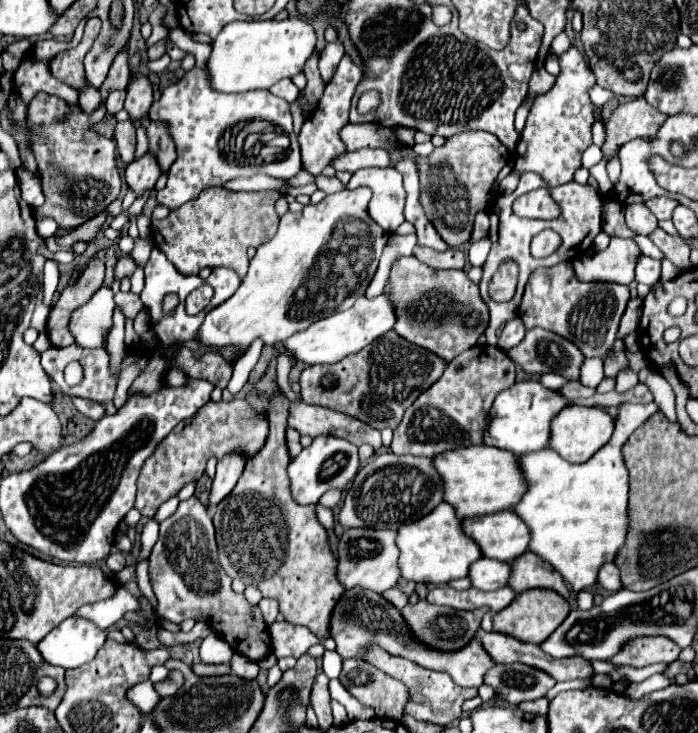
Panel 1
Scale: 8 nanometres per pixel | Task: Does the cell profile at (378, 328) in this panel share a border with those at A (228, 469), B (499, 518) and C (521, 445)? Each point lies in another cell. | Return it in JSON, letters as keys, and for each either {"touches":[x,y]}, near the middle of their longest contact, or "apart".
{"A":"apart","B":"apart","C":"apart"}

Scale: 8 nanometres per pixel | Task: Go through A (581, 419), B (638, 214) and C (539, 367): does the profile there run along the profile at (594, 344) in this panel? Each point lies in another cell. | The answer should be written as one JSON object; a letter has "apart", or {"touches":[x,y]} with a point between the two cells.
{"A":"apart","B":"apart","C":{"touches":[562,336]}}

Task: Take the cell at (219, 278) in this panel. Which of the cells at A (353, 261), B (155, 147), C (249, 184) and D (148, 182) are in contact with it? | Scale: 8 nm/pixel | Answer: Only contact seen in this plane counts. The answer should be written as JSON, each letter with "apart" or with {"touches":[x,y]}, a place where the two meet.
{"A":{"touches":[231,294]},"B":"apart","C":"apart","D":"apart"}

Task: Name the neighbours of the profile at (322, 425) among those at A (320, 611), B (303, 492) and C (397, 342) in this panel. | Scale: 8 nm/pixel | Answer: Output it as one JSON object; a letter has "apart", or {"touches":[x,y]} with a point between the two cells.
{"A":{"touches":[287,415]},"B":{"touches":[338,437]},"C":{"touches":[341,412]}}

